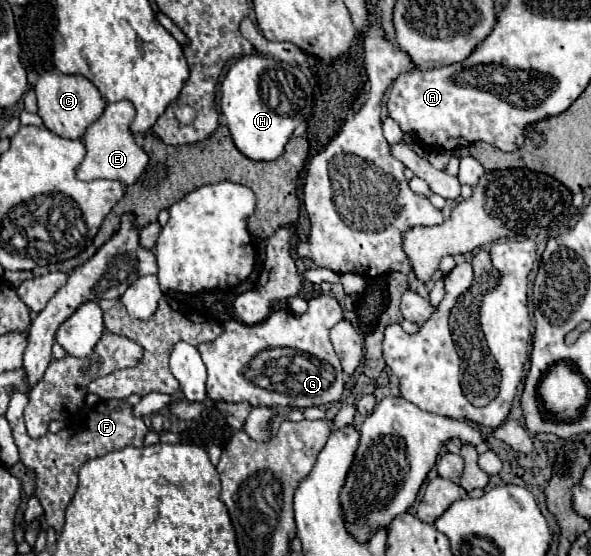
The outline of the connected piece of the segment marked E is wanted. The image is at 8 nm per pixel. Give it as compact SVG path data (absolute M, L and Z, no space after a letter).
M121 100L115 104L107 104L105 112L95 120L83 134L83 144L87 154L77 168L77 178L91 182L91 180L119 180L121 184L133 184L147 166L147 154L135 144L133 134L129 132L129 124L135 116L135 108L131 102Z

